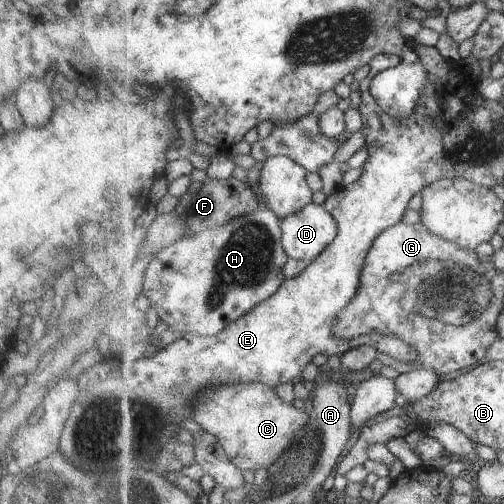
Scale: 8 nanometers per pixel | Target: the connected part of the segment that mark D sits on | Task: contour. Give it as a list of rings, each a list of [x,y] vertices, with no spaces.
[[[308,204],[301,212],[290,214],[282,220],[283,248],[286,249],[291,259],[302,260],[311,264],[327,247],[334,242],[338,235],[338,221],[324,205]]]

